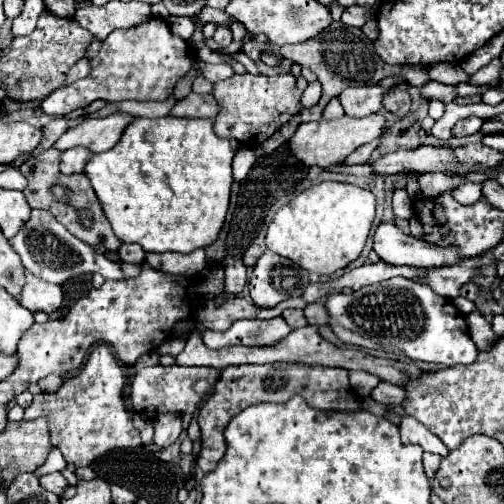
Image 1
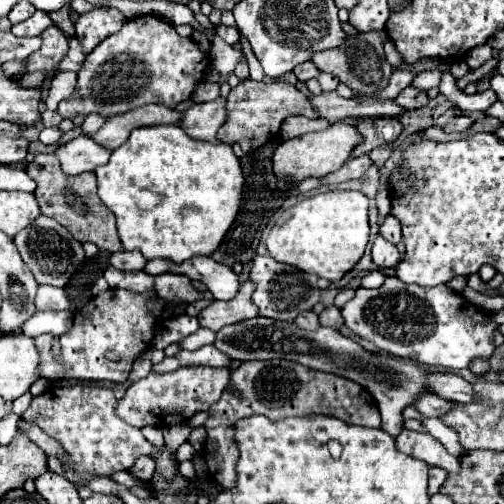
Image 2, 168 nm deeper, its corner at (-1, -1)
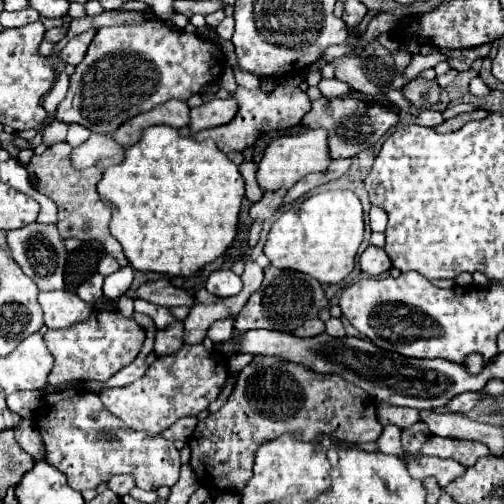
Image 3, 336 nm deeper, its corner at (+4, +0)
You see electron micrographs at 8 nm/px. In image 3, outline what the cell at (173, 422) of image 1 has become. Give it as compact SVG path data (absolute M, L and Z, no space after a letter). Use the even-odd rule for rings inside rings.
M117 474L107 484L109 484L109 490L113 490L117 496L125 496L135 486L135 478L129 474Z

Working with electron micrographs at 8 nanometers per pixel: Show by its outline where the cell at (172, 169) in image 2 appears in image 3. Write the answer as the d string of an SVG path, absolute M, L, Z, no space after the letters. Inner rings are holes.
M149 126L141 140L125 148L121 164L109 166L97 184L101 200L113 210L111 234L123 246L129 264L141 272L169 276L191 276L213 262L233 242L239 224L239 208L245 194L245 182L239 166L227 158L213 140L197 142L183 130L171 126Z

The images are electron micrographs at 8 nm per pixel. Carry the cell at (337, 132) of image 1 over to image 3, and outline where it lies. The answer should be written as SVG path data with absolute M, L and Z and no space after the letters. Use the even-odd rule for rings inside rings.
M323 128L275 138L267 146L267 150L265 150L265 154L263 154L261 162L259 162L259 168L257 168L257 182L259 182L259 186L263 190L291 188L295 182L299 182L307 174L325 172L325 168L329 168L329 164L331 164L327 140L329 140L329 132L325 132Z

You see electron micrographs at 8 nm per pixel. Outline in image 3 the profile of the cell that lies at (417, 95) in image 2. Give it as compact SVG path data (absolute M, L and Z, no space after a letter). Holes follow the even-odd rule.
M415 78L411 80L403 90L403 96L417 108L427 108L439 100L441 86L437 80L425 80L425 78Z

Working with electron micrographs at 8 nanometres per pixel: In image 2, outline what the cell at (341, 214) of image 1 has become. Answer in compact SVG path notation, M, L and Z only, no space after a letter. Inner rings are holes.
M326 191L282 213L268 235L268 251L280 263L328 281L340 281L364 255L368 237L368 197L360 191Z

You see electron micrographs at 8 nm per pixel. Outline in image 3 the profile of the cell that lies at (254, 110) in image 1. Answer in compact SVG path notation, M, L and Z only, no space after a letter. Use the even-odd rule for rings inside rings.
M237 86L235 100L237 100L239 110L237 110L235 118L229 124L217 126L217 128L209 128L209 130L201 130L193 138L195 140L213 138L215 144L223 152L233 152L233 150L243 152L251 144L255 144L255 140L261 134L267 134L267 132L273 132L273 130L287 130L291 126L297 126L303 120L303 116L309 112L309 108L311 108L311 100L309 100L307 92L303 92L299 88L293 88L293 86L279 86L273 92L263 92L259 88L251 88L249 90L249 88Z

